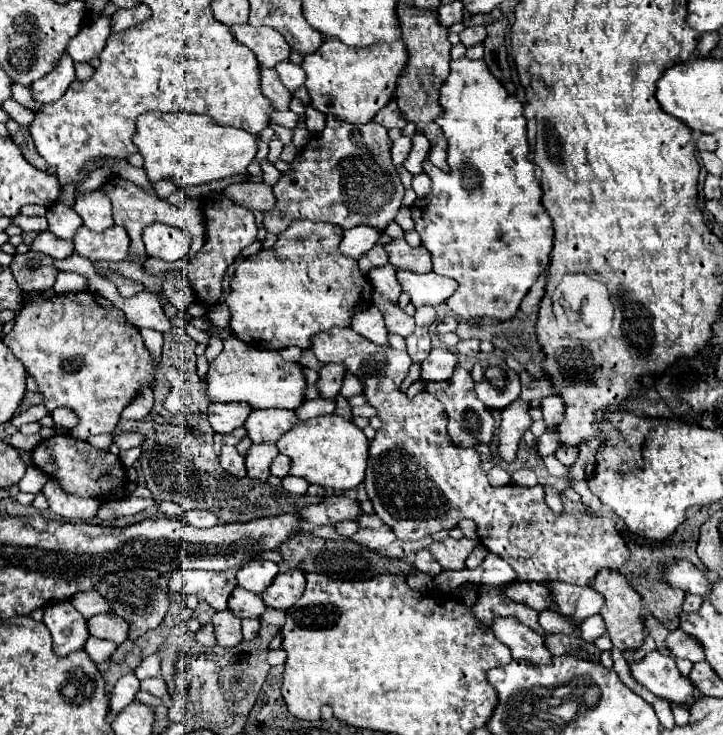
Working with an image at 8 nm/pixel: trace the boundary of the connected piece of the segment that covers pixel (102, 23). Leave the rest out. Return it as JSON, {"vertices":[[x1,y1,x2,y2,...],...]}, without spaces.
{"vertices":[[92,17,90,21,86,21,80,31,70,39,68,43,68,53,70,57,78,63,78,61,90,61,92,57,98,57,100,51,106,45,106,39,112,31,112,17]]}

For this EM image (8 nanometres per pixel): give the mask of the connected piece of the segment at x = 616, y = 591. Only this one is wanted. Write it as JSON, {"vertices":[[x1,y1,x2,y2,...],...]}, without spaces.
{"vertices":[[602,569,594,581,590,581,590,587,598,589,598,593,604,595,604,607,600,611,600,615,604,617,606,621,606,627,608,627,608,635,614,643,616,649,640,649,642,643,644,643,644,619,642,619,642,597,638,597,638,593,630,587,628,579,620,573,620,571,610,571,610,569]]}

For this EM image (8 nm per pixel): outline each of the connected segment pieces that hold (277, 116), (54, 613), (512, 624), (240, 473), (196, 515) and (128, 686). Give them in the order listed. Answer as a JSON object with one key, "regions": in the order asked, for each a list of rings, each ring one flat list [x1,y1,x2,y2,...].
{"regions":[[[290,110,274,112,270,115,271,121,277,125,293,129,297,126,300,116]],[[70,601,48,605,44,609,44,623,52,633,54,651,58,655,68,655,72,651,84,649,88,639,88,625]],[[514,617,496,619,492,625,492,631,502,643,510,647,514,659,524,659,536,665,550,665,552,655,546,649,544,639,530,627,516,621]],[[222,447,220,453,220,465,224,471,228,471,234,477,246,477,244,457,236,451,236,447]],[[186,511,186,519,192,527,212,527,218,525,218,517,210,511]],[[134,673,124,675,112,689,110,693,110,713,116,715,120,709,124,709,128,703,134,701,136,691,140,689,140,681]]]}

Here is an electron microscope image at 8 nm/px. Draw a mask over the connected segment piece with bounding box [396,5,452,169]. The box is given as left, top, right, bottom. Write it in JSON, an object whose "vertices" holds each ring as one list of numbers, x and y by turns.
{"vertices":[[400,5,398,17,400,17,400,27,402,27,402,41,408,47,410,59,408,59,406,75,398,83,396,103,398,103,404,119,412,121,416,125,416,129,430,139,430,151,428,151,426,159,430,159,438,169,448,169,446,143,434,139,434,129,438,129,434,119,442,113,442,109,438,107,438,95,440,95,438,91,448,77,448,65,450,65,450,47,452,45,448,41,448,29,438,25,436,11]]}

